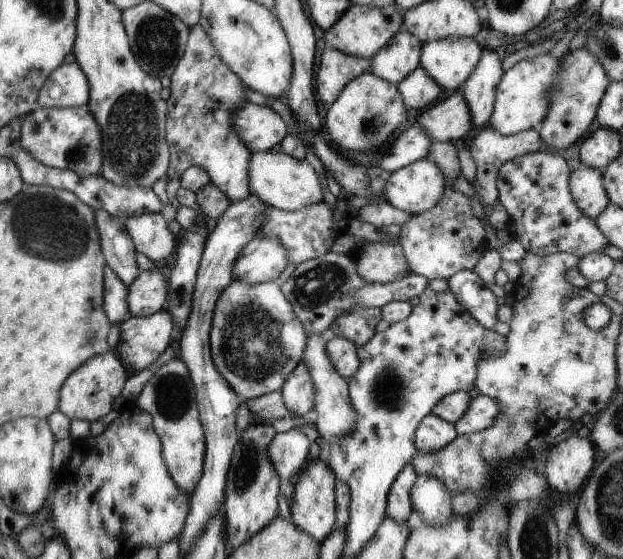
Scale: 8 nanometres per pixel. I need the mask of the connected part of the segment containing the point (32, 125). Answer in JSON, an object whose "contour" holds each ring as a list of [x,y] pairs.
{"contour":[[[85,104],[76,108],[37,107],[23,115],[20,128],[20,145],[24,151],[42,165],[70,170],[79,176],[99,173],[101,164],[100,130],[94,116]]]}

